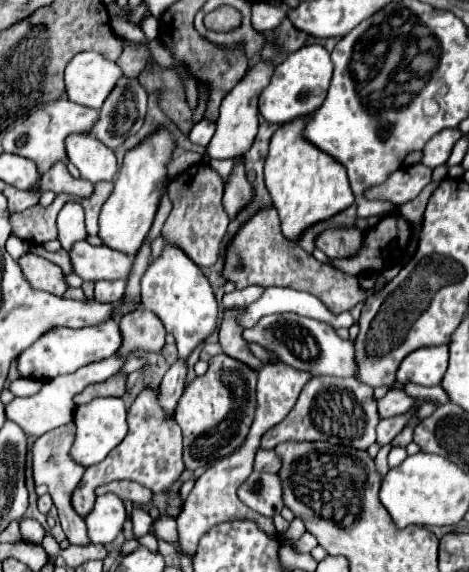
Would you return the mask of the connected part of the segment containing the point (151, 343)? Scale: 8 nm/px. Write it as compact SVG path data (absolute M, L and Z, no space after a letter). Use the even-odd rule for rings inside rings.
M135 310L135 312L125 314L119 320L119 328L121 328L123 344L121 344L117 354L123 356L123 358L133 356L139 350L143 350L143 352L159 352L163 348L163 344L165 344L165 326L161 324L161 320L151 310Z

